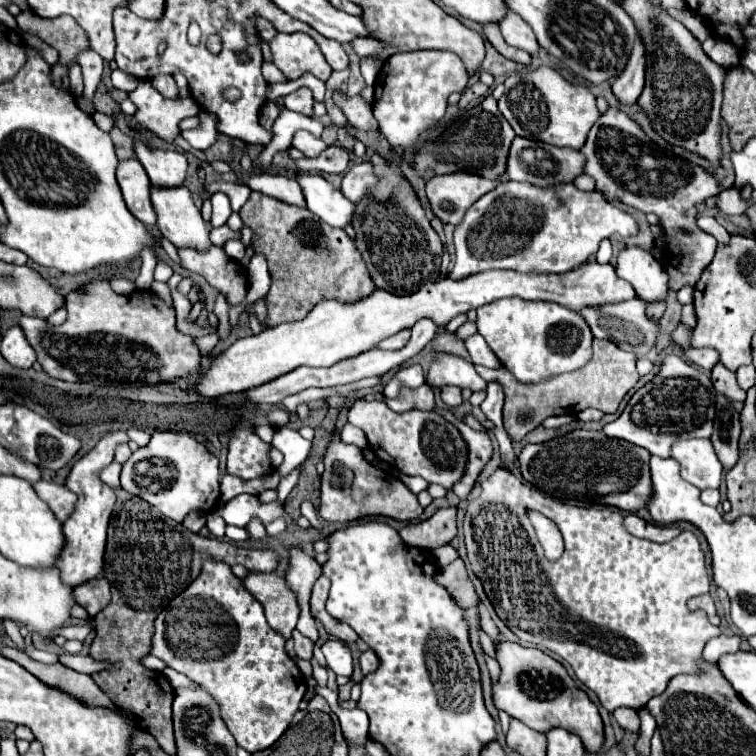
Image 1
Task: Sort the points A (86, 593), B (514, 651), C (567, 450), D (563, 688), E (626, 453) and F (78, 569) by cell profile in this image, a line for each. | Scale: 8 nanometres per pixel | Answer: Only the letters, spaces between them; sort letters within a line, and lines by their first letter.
A
B D
C E
F

